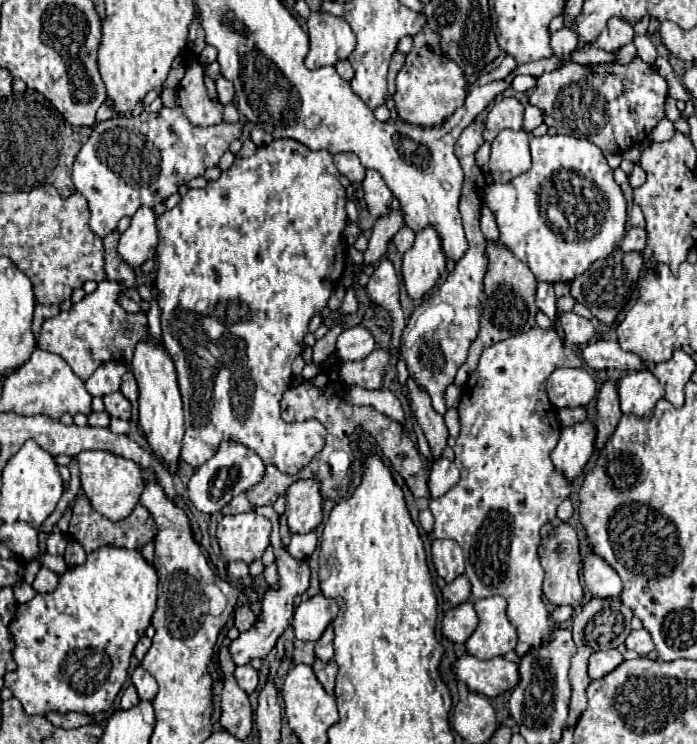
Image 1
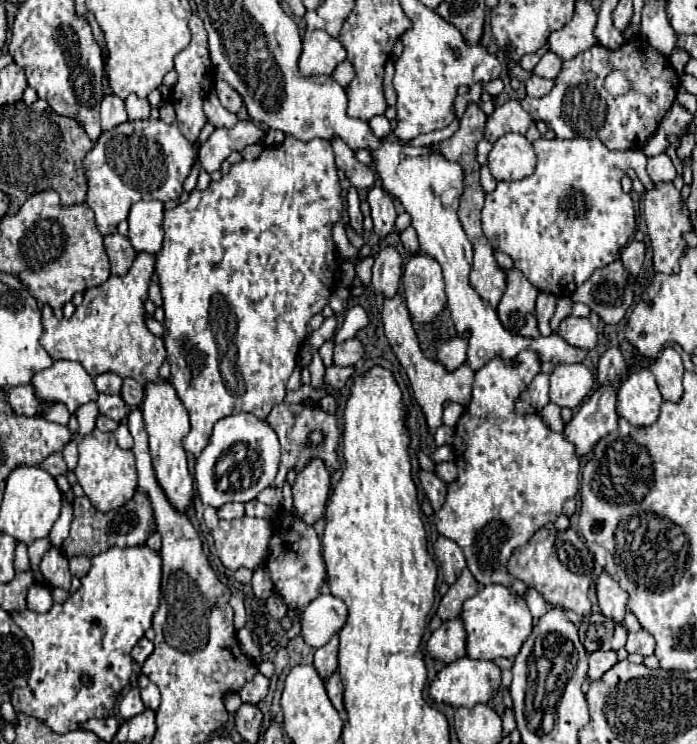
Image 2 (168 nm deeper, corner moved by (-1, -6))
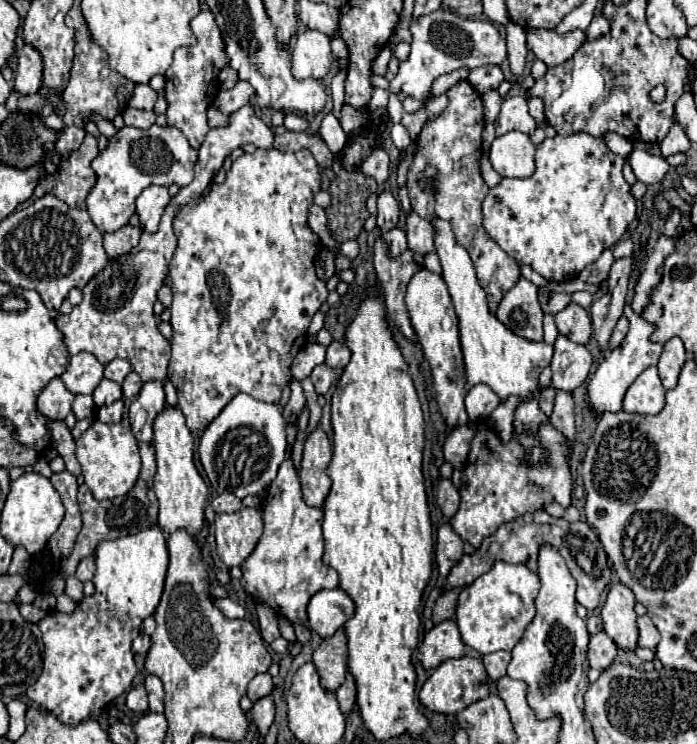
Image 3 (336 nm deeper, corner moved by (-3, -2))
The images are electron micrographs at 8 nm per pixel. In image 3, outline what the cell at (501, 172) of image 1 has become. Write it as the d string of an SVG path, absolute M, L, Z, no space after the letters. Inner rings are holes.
M508 132L504 136L498 136L492 142L490 148L490 162L494 170L500 176L510 176L510 178L530 178L534 174L534 152L536 146L530 142L530 136L520 134L520 132Z

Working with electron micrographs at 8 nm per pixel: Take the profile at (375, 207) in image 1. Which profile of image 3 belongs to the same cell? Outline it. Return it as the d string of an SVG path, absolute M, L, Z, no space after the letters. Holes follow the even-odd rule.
M380 192L378 196L378 228L382 232L388 232L396 228L400 220L400 204L390 192Z

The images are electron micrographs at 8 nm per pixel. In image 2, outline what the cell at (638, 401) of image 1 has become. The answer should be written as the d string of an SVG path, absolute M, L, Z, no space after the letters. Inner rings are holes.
M644 368L628 374L618 388L618 416L634 426L650 426L660 412L662 396L656 386L654 374Z

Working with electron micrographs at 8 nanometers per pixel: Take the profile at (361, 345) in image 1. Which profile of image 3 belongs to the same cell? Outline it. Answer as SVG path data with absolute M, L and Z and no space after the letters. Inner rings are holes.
M332 342L326 348L326 366L330 366L332 370L340 372L348 362L350 362L350 350L342 342Z

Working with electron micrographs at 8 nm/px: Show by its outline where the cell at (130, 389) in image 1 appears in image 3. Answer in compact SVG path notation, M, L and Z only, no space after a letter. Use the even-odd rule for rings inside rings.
M130 372L122 382L124 398L134 398L140 392L140 388L142 388L142 380L140 380L140 376L136 372Z

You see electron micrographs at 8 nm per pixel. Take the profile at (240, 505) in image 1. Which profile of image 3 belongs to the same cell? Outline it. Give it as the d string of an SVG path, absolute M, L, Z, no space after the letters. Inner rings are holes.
M224 492L224 494L218 494L212 500L212 508L214 508L216 514L220 514L220 512L238 512L242 508L242 502L232 492Z

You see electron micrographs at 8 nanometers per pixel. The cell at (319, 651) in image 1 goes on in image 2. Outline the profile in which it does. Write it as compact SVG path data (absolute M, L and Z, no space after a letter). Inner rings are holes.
M334 634L330 638L330 642L324 644L322 648L318 648L316 654L314 654L314 668L316 668L316 672L320 674L322 680L330 678L336 672L336 668L338 668L336 654L338 654L338 636Z

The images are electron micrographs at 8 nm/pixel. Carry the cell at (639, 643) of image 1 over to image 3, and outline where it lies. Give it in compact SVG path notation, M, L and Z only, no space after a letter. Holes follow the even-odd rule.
M644 614L638 616L638 630L640 630L640 638L638 638L638 646L640 648L650 648L656 650L658 642L660 642L660 632L656 630L654 622Z

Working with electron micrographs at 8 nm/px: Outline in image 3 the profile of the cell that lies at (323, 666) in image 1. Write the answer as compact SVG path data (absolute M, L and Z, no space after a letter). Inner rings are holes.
M346 674L344 684L336 690L336 698L338 698L340 710L342 710L344 714L348 714L348 712L354 708L354 702L356 702L356 684L354 684L352 674Z

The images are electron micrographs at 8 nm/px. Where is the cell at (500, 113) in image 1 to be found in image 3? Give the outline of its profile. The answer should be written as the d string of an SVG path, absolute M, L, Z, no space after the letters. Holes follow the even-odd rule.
M506 96L502 102L502 110L494 122L496 136L502 136L506 132L518 130L524 134L534 134L536 120L528 112L528 104L524 96Z

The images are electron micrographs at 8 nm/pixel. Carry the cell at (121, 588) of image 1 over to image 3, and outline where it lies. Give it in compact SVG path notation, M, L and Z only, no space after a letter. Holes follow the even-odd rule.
M158 524L150 526L148 530L142 530L140 534L130 534L116 540L102 540L96 548L96 574L92 580L96 586L94 596L86 596L82 602L78 602L74 614L48 612L48 616L38 622L46 644L44 670L42 676L26 690L28 698L50 710L60 722L76 726L82 720L104 712L114 698L126 692L138 672L130 646L132 640L140 634L142 620L146 616L152 616L160 602L166 568L168 546L166 536Z

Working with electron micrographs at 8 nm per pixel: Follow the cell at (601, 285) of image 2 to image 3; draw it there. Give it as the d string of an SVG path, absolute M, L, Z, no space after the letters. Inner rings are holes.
M604 250L604 254L600 254L600 258L592 264L592 266L586 266L578 278L582 282L588 282L588 284L600 284L608 278L608 272L610 272L610 266L614 264L614 256L612 256L612 250Z

